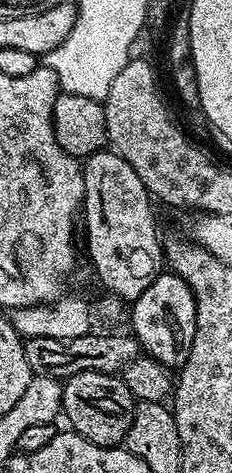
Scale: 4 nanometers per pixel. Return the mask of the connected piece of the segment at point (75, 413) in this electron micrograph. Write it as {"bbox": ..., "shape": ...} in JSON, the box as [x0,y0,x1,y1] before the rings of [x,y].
{"bbox":[63,372,135,448],"shape":[[[82,372],[66,377],[63,385],[63,411],[70,427],[102,448],[114,448],[122,445],[129,434],[129,426],[133,422],[135,405],[133,394],[129,394],[129,386],[125,386],[122,375],[109,372]]]}

